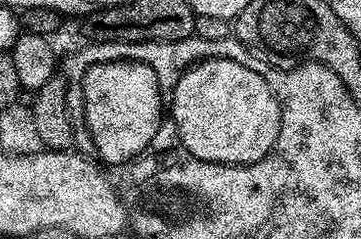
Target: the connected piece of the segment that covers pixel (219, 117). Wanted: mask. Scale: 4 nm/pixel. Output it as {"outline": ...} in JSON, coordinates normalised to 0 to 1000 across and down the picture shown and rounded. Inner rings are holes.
{"outline":[[[573,243],[521,285],[474,368],[474,510],[532,657],[560,678],[684,690],[717,678],[765,603],[776,561],[776,444],[753,377],[712,301],[620,243]]]}

